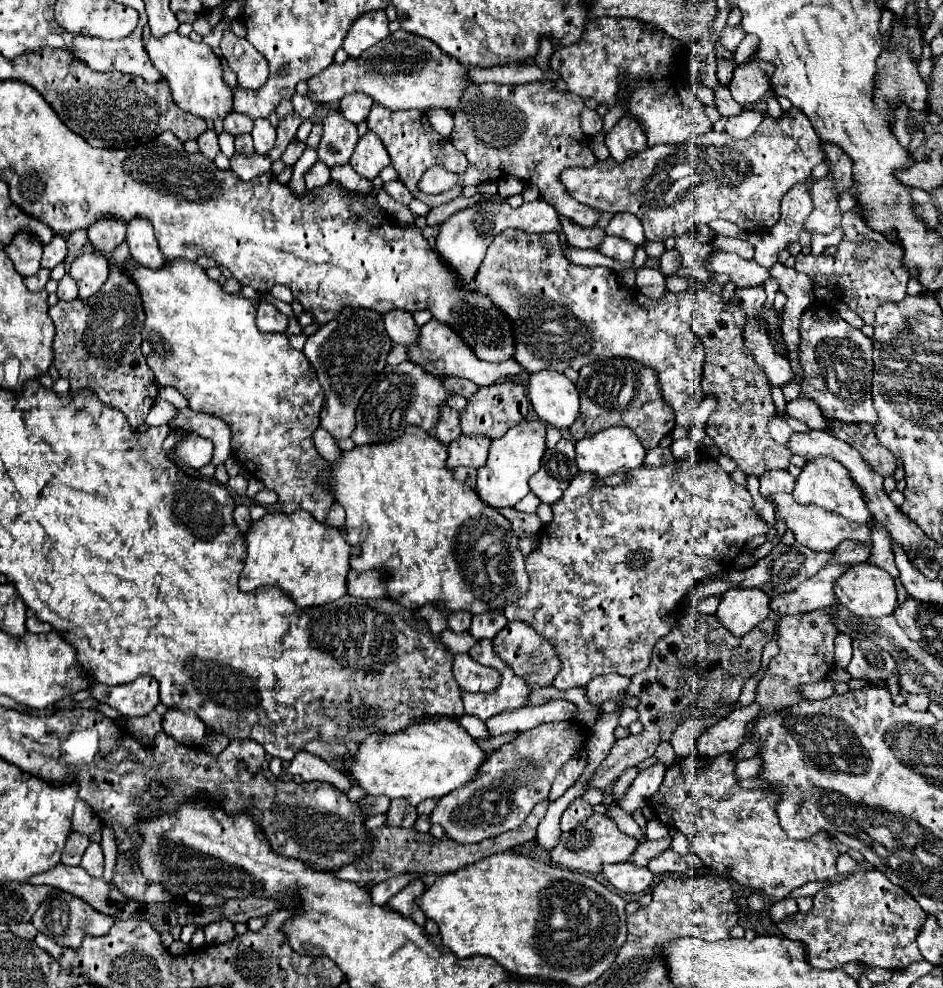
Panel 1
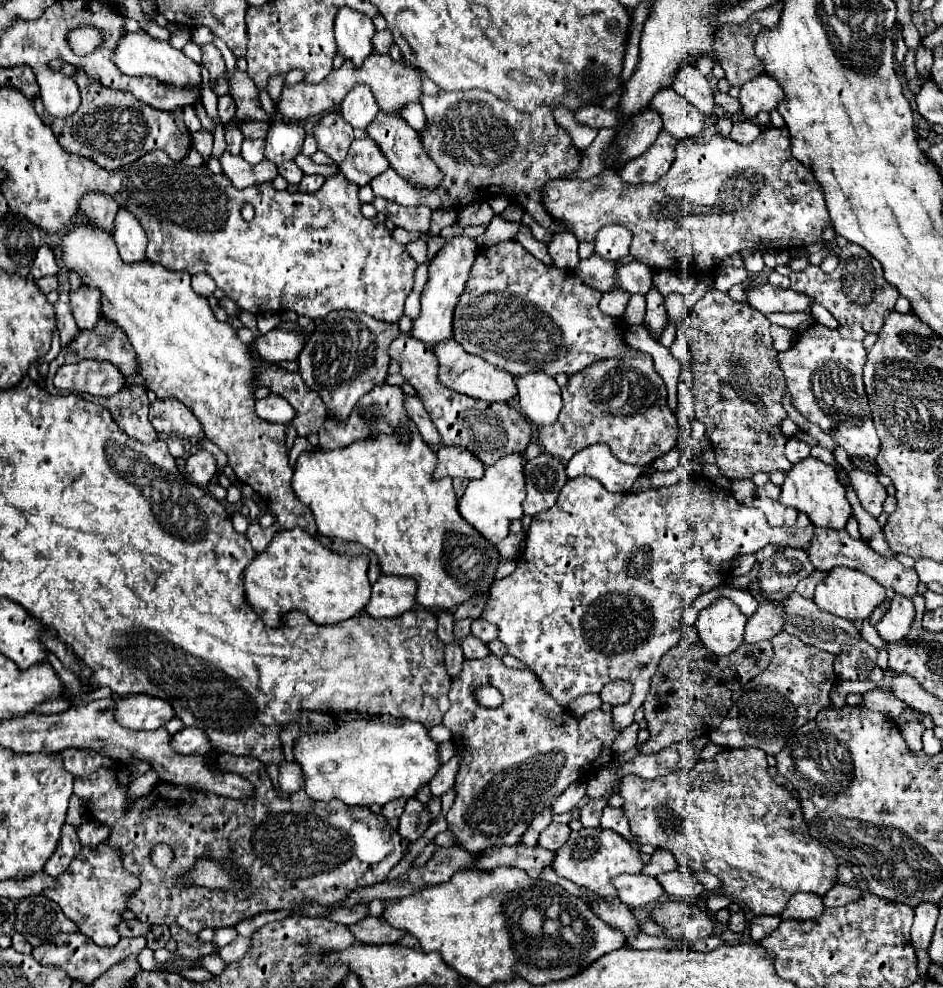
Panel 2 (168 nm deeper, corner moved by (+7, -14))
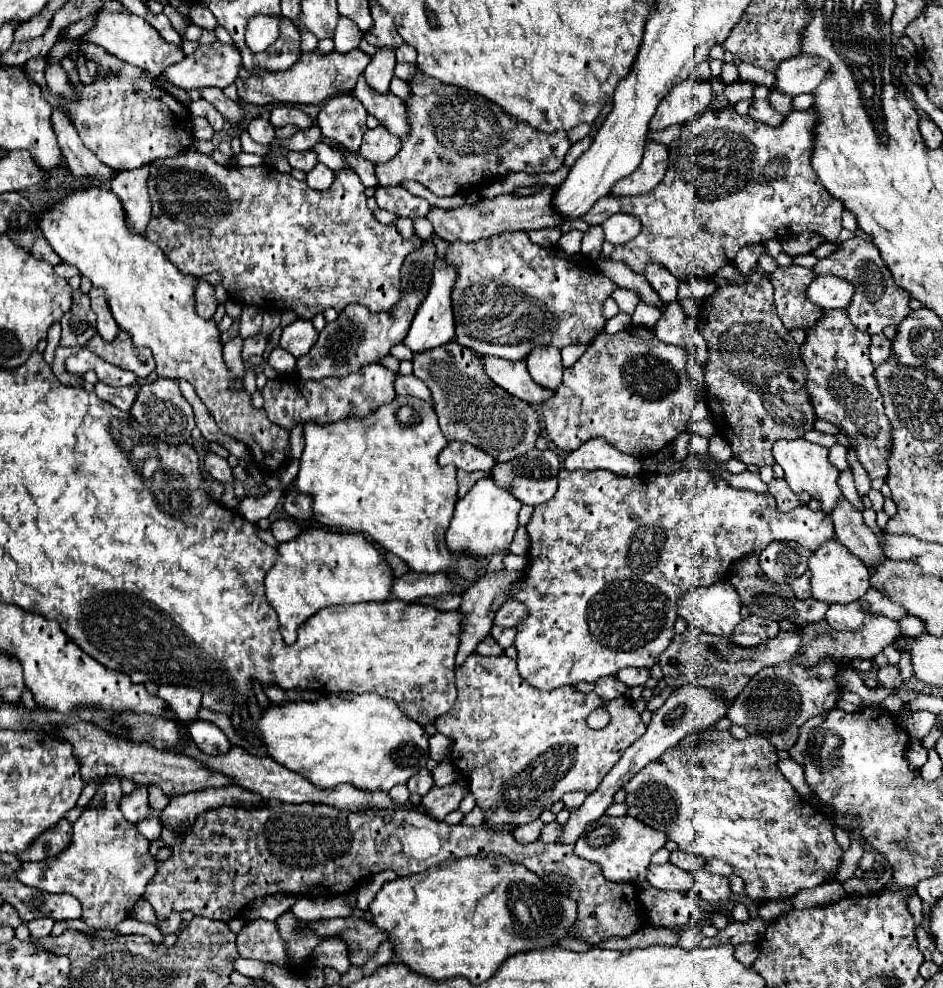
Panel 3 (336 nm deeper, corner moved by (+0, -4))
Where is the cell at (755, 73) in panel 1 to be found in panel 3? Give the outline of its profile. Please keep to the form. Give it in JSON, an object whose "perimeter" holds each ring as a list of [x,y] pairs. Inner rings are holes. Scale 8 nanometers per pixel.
{"perimeter":[[[796,55],[776,67],[776,87],[772,91],[788,97],[812,93],[812,89],[824,79],[824,73],[828,73],[828,65],[824,65],[820,57]]]}

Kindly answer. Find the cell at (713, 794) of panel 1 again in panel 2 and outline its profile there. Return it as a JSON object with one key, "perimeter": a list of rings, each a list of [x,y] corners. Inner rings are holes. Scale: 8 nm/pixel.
{"perimeter":[[[743,747],[743,749],[723,749],[713,759],[699,759],[697,765],[689,771],[673,771],[665,777],[657,777],[657,779],[651,779],[651,781],[641,779],[639,775],[625,775],[621,779],[619,793],[625,799],[623,813],[629,819],[629,827],[631,827],[631,835],[635,837],[635,843],[637,845],[653,845],[657,849],[669,849],[679,865],[687,865],[693,871],[707,871],[707,873],[719,877],[723,881],[723,893],[729,895],[731,899],[743,901],[753,911],[753,915],[781,915],[787,901],[791,899],[791,895],[799,893],[799,891],[815,893],[815,895],[823,897],[837,883],[837,859],[827,847],[823,847],[821,843],[817,843],[817,839],[813,839],[809,835],[809,827],[803,819],[799,801],[793,799],[791,793],[783,785],[775,783],[775,779],[769,777],[767,769],[769,767],[767,767],[767,759],[765,759],[765,751],[761,751],[757,747]]]}

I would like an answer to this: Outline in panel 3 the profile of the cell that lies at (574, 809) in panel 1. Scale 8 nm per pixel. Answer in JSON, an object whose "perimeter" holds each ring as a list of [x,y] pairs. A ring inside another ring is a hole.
{"perimeter":[[[552,821],[552,823],[548,823],[548,825],[542,829],[540,839],[542,839],[544,843],[556,843],[556,841],[562,837],[562,831],[564,831],[564,825],[558,823],[558,821]]]}

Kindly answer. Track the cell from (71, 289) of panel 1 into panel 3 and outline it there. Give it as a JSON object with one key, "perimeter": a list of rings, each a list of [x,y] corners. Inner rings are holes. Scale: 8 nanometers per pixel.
{"perimeter":[[[76,289],[72,293],[72,307],[64,315],[62,325],[62,347],[82,347],[96,335],[96,315],[90,309],[90,299],[86,293]]]}

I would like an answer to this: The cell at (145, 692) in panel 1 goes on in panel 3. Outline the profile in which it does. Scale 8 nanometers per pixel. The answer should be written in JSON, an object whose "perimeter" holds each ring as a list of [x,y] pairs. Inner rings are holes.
{"perimeter":[[[160,685],[156,695],[166,703],[166,709],[174,719],[180,719],[184,725],[196,719],[200,707],[200,691],[182,689],[174,685]]]}

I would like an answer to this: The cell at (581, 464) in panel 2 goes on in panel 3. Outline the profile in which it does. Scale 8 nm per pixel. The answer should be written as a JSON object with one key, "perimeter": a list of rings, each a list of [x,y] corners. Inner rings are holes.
{"perimeter":[[[594,437],[590,441],[586,441],[584,445],[580,445],[576,451],[572,451],[566,461],[564,467],[568,471],[576,471],[576,469],[608,469],[616,475],[624,475],[624,477],[634,477],[638,473],[642,473],[642,461],[620,453],[616,447],[612,447],[604,437]]]}

